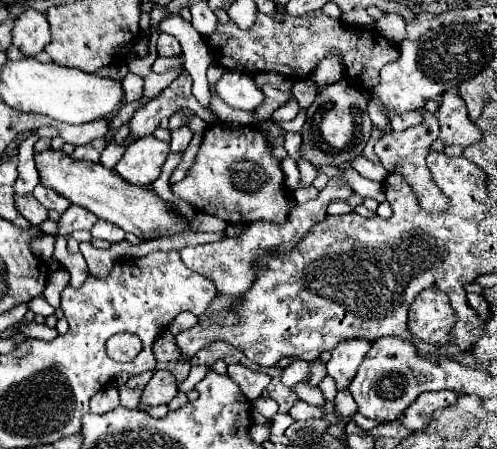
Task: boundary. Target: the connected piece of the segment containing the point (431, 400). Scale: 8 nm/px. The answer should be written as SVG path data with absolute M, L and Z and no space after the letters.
M435 391L435 393L423 393L417 397L415 403L411 403L411 407L407 407L399 419L401 423L411 429L425 429L427 423L431 421L431 415L435 409L443 409L449 407L457 401L457 393L455 391Z

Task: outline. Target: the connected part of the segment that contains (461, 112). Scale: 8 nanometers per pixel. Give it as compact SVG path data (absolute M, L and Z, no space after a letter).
M443 93L441 97L441 105L435 113L435 117L439 119L441 125L441 135L439 139L445 145L473 145L475 141L479 141L481 131L475 123L471 123L471 119L467 117L467 109L463 105L463 99L459 99L457 93Z

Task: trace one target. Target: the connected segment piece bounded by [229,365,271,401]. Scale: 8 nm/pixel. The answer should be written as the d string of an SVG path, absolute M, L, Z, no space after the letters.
M229 365L229 377L243 389L243 393L249 401L257 399L271 381L267 373L257 373L243 365Z

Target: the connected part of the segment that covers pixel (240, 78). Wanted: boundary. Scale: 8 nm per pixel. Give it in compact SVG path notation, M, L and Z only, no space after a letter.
M225 71L223 77L213 85L213 89L233 109L253 111L263 103L263 93L259 93L253 77L247 73Z

